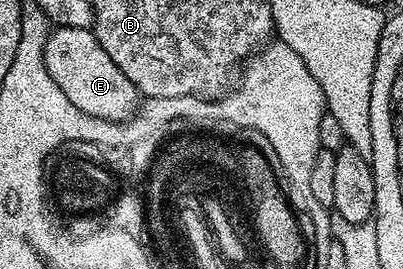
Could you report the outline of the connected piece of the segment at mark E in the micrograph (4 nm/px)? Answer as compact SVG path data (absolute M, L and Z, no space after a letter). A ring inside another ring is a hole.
M54 27L45 44L45 65L55 78L55 86L71 98L71 106L83 110L83 114L100 120L126 121L137 111L139 93L137 88L115 66L111 54L103 50L96 31L88 28Z

